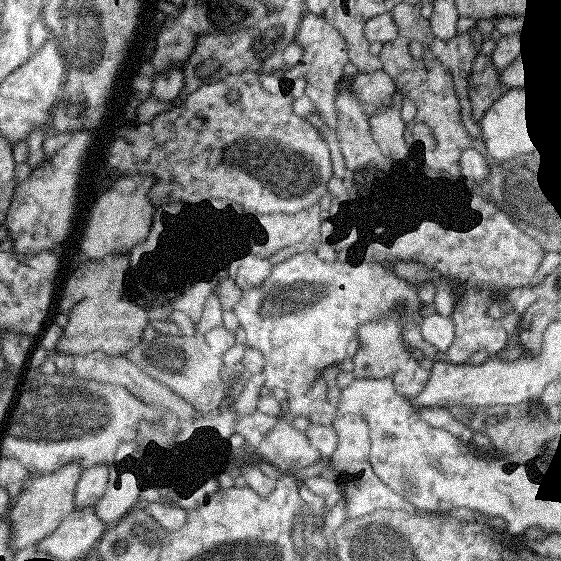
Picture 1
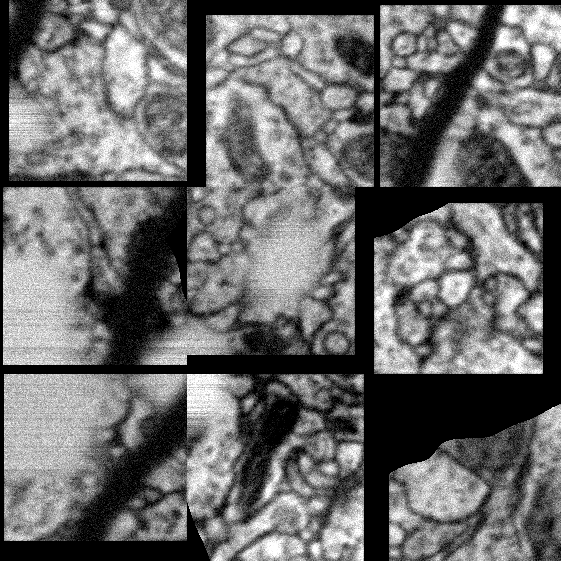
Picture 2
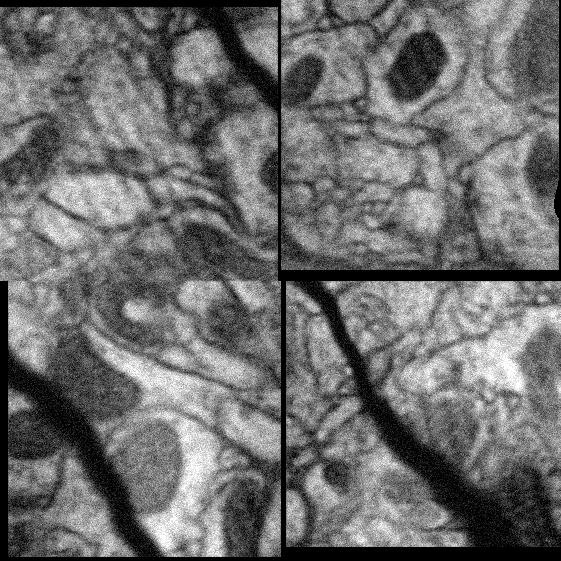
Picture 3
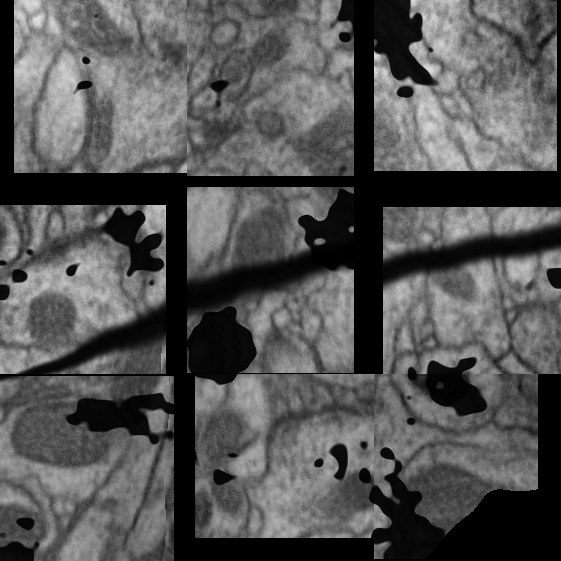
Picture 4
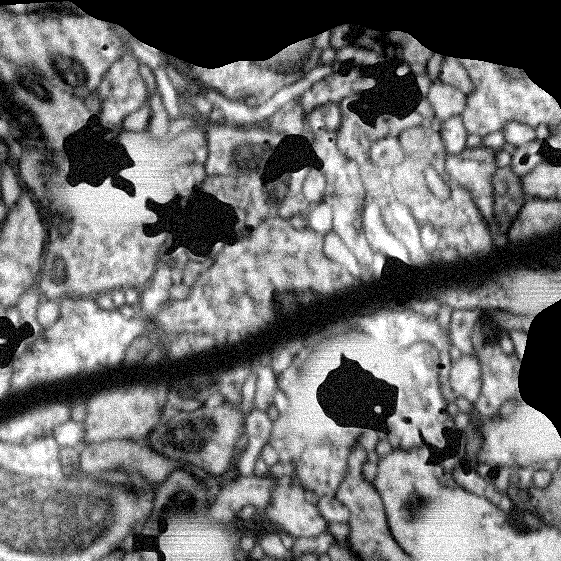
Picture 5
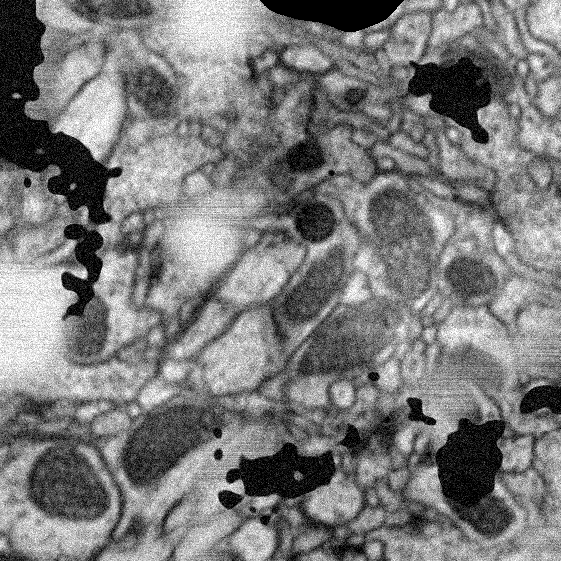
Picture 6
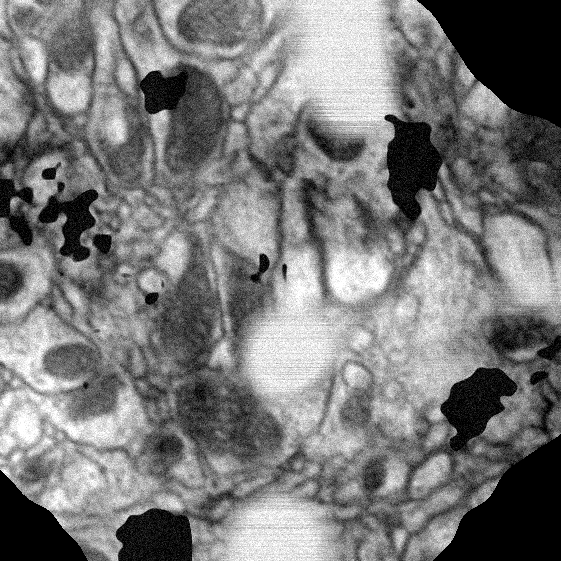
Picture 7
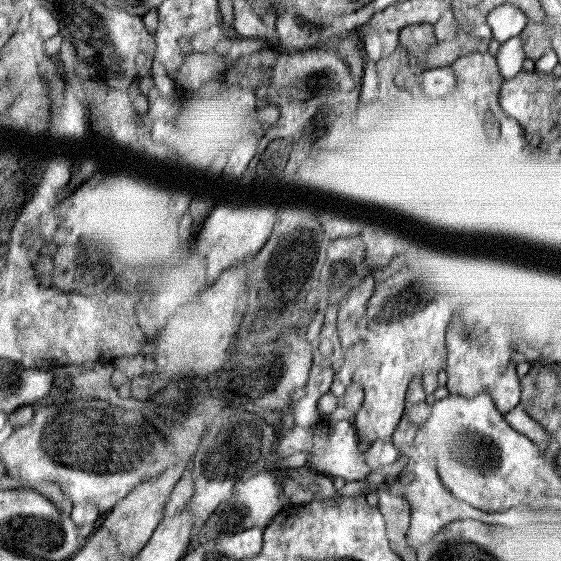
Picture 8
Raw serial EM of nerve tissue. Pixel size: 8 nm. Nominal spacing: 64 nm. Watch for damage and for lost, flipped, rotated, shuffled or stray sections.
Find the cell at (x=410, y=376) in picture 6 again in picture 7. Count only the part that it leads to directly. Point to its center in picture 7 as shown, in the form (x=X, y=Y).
(x=136, y=363)

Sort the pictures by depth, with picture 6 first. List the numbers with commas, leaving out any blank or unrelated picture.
6, 7, 3, 4, 8, 5, 1, 2

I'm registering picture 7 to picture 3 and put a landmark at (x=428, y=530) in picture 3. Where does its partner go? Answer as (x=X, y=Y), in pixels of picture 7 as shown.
(x=369, y=371)

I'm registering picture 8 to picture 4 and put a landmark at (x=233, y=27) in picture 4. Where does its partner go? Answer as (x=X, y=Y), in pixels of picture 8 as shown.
(x=274, y=112)

